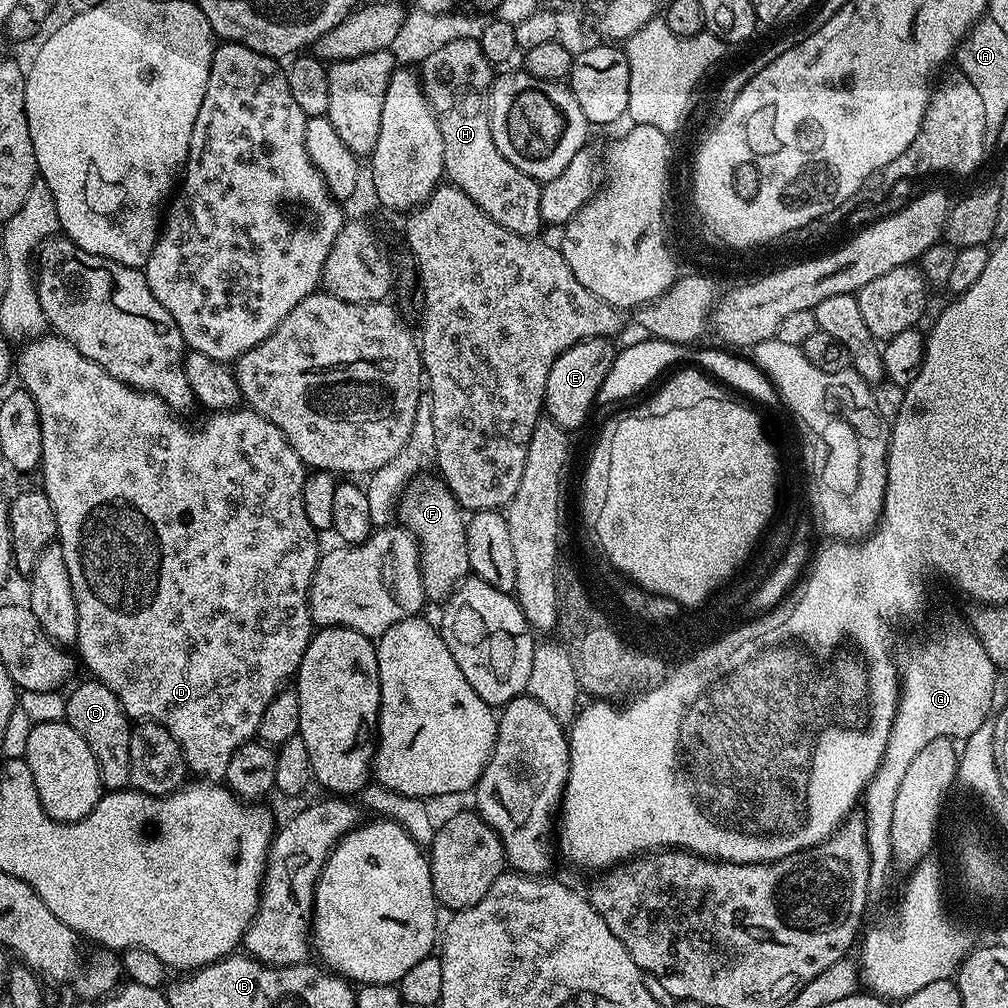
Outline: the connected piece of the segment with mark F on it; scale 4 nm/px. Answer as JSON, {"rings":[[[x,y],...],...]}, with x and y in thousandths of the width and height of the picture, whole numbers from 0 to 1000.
{"rings":[[[430,474],[419,482],[412,481],[404,487],[395,501],[395,516],[413,533],[417,541],[417,568],[421,589],[426,596],[439,597],[448,590],[452,580],[465,570],[464,547],[462,546],[461,513],[439,476]]]}

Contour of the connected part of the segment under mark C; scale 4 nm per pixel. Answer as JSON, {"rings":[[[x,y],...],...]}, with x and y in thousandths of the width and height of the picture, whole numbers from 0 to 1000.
{"rings":[[[87,673],[84,679],[79,679],[71,688],[66,688],[63,714],[70,722],[77,724],[89,740],[89,748],[97,756],[100,779],[106,785],[117,786],[128,781],[129,772],[129,728],[132,719],[126,708],[121,704],[117,692],[104,679],[94,673]]]}

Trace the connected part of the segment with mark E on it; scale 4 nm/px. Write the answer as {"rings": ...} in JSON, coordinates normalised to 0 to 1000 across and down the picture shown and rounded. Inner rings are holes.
{"rings":[[[587,333],[584,337],[573,339],[569,343],[565,343],[565,347],[559,349],[556,354],[546,363],[546,371],[542,375],[542,383],[540,384],[540,403],[539,408],[542,410],[543,416],[549,417],[555,425],[561,427],[568,427],[567,425],[575,425],[588,412],[589,402],[592,400],[591,392],[597,383],[597,379],[601,375],[601,371],[605,367],[607,360],[611,358],[613,348],[612,342],[606,336],[598,333]]]}

